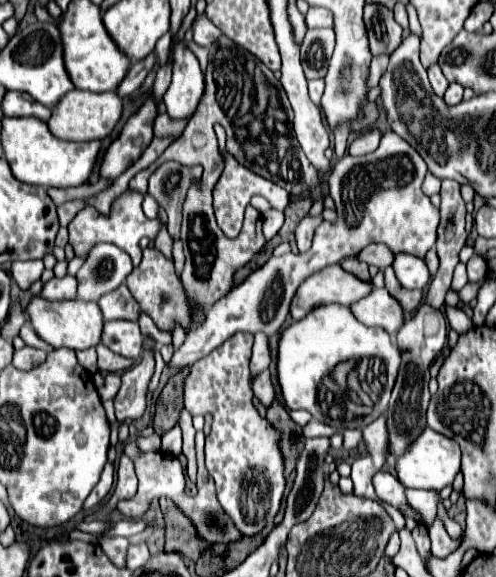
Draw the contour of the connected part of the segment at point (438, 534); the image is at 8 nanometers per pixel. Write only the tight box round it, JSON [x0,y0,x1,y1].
[430,519,464,557]

